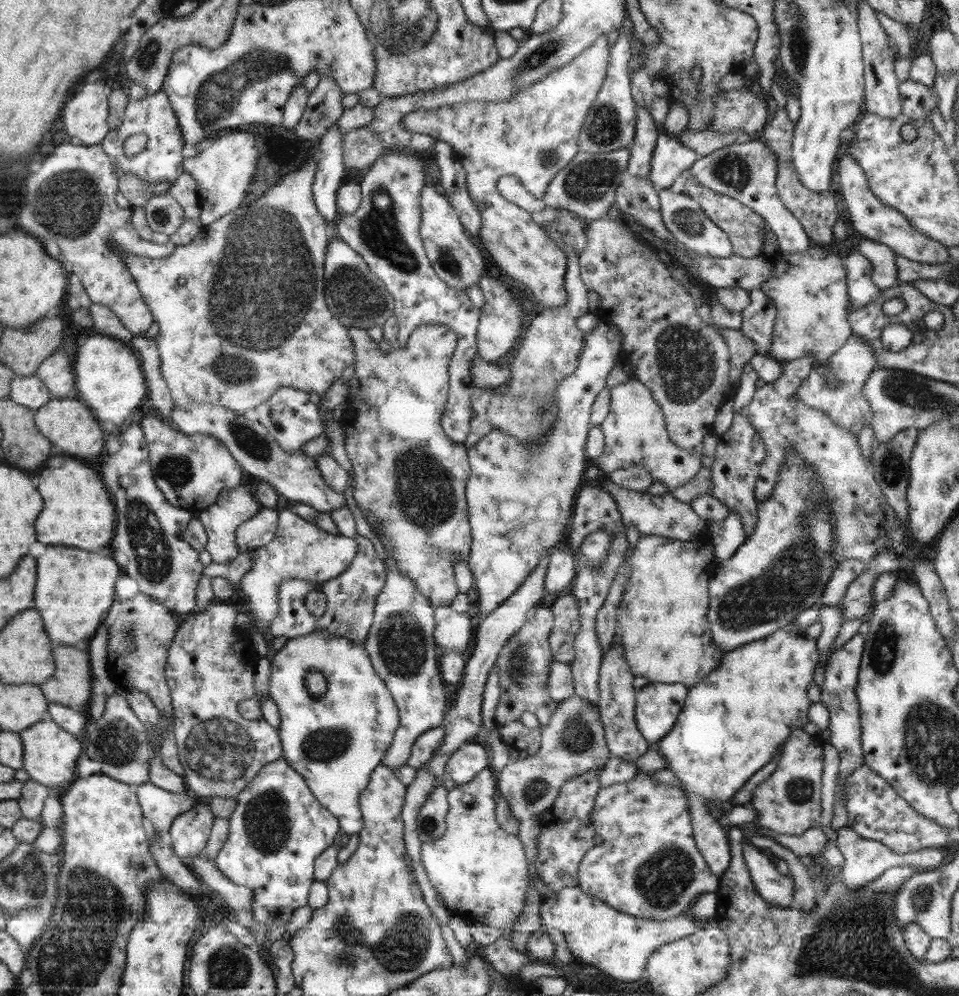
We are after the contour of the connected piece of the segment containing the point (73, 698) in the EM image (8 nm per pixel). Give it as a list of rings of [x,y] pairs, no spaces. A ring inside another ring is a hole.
[[[53,644],[53,646],[52,652],[55,660],[54,674],[48,680],[39,684],[39,687],[42,689],[48,702],[85,711],[91,700],[92,693],[90,690],[94,679],[91,676],[89,654],[86,650],[76,650],[72,646],[58,646],[58,644]]]

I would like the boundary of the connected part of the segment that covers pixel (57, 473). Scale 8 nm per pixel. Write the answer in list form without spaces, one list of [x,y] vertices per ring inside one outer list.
[[[70,457],[64,458],[64,465],[59,468],[44,465],[38,480],[43,498],[43,509],[36,520],[38,542],[64,544],[96,553],[111,541],[115,531],[115,506],[101,475],[86,462]]]

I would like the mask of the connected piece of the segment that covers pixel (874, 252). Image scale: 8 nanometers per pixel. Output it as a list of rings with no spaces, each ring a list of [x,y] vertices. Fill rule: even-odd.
[[[862,239],[858,250],[873,264],[871,277],[881,288],[890,288],[899,283],[894,259],[898,254],[878,241]]]

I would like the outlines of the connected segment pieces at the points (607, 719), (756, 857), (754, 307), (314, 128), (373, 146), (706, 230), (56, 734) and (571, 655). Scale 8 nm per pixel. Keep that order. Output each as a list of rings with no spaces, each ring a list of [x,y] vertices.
[[[615,634],[609,649],[601,656],[597,707],[605,730],[605,741],[611,754],[625,761],[636,762],[637,758],[649,750],[650,743],[644,740],[636,724],[637,691],[632,685],[635,676],[626,662],[621,638],[616,635],[618,634]]]
[[[745,837],[742,839],[742,856],[757,893],[766,902],[780,909],[796,906],[793,898],[795,884],[791,873],[781,874],[773,863],[767,861],[762,850],[756,849]]]
[[[753,288],[747,292],[750,305],[742,310],[742,326],[739,330],[754,341],[756,354],[768,355],[776,322],[776,306],[761,288]]]
[[[322,75],[307,101],[302,118],[295,126],[298,138],[317,144],[330,125],[336,123],[343,111],[340,87],[332,75]]]
[[[361,126],[343,136],[343,163],[346,167],[363,171],[385,151],[382,139],[370,127]]]
[[[671,188],[660,189],[658,193],[661,219],[680,246],[707,257],[726,258],[734,254],[728,235],[705,215],[704,209],[691,196]]]
[[[52,719],[32,724],[19,732],[23,742],[23,768],[30,781],[38,782],[46,788],[64,786],[67,788],[77,780],[77,760],[83,753],[80,737],[66,732]]]
[[[572,595],[557,598],[550,606],[553,627],[549,643],[554,661],[571,664],[575,659],[575,638],[581,622],[578,603]]]

